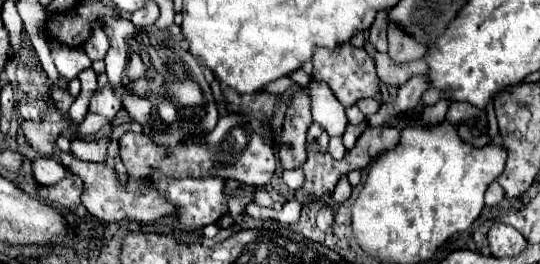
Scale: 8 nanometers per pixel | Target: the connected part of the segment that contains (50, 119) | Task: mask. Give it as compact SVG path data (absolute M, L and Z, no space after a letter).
M50 106L42 114L42 122L22 122L22 132L28 140L28 144L42 156L50 156L56 148L56 138L62 130L68 130L68 122L62 118L62 114Z

